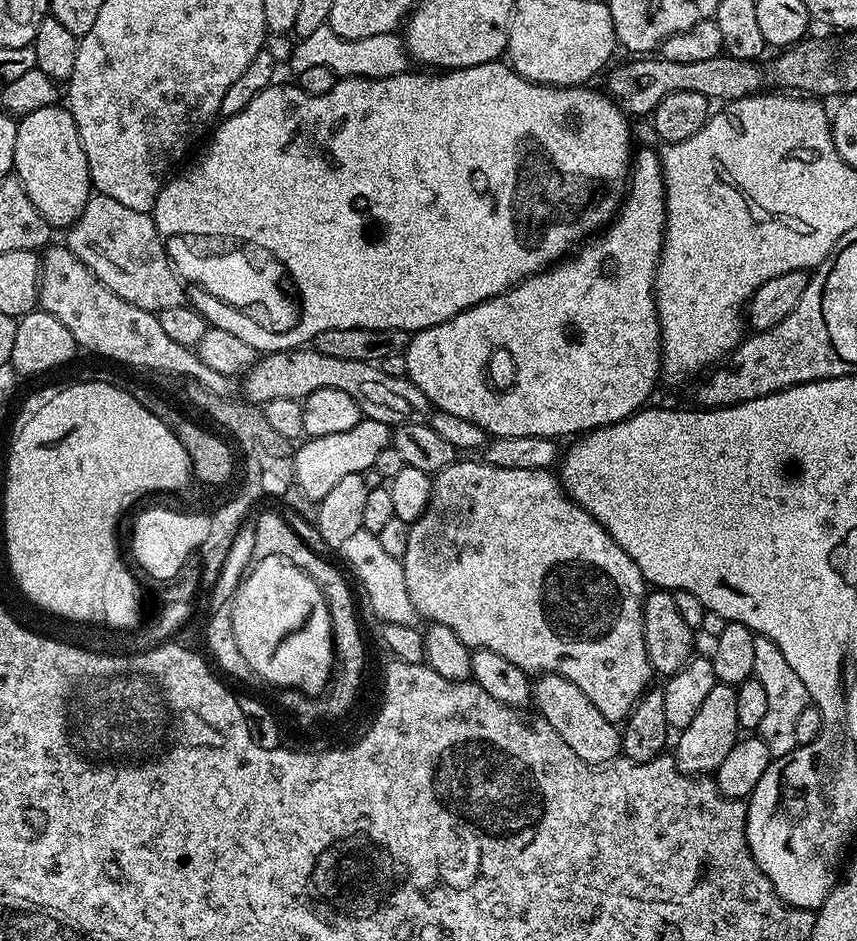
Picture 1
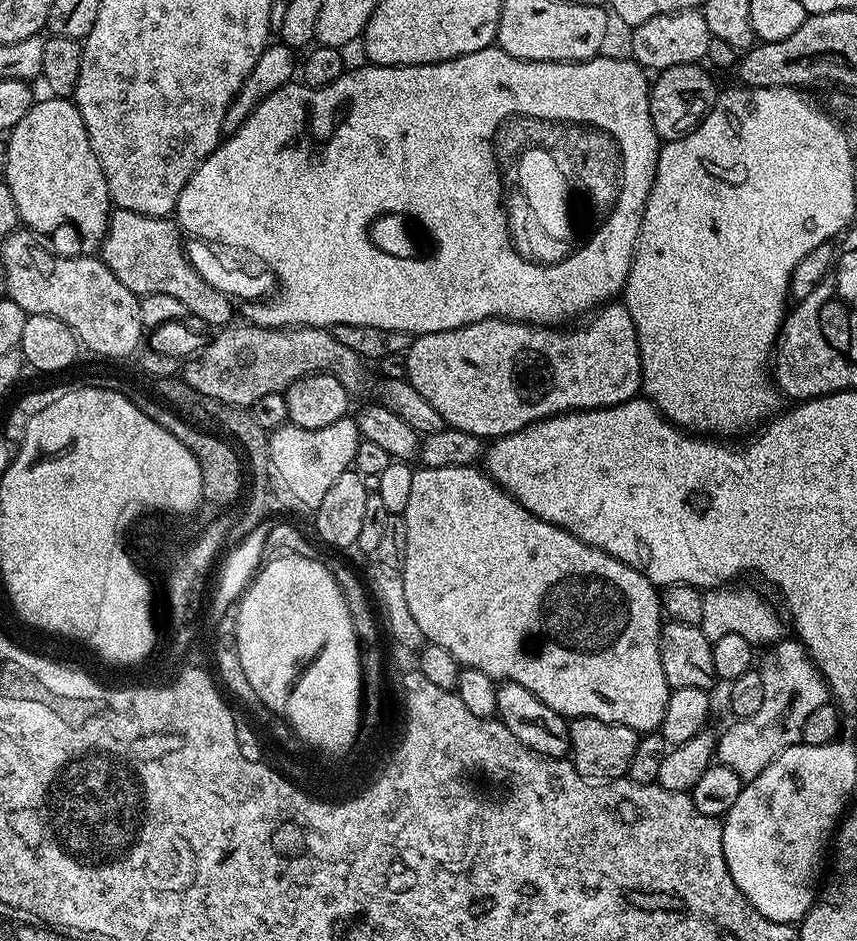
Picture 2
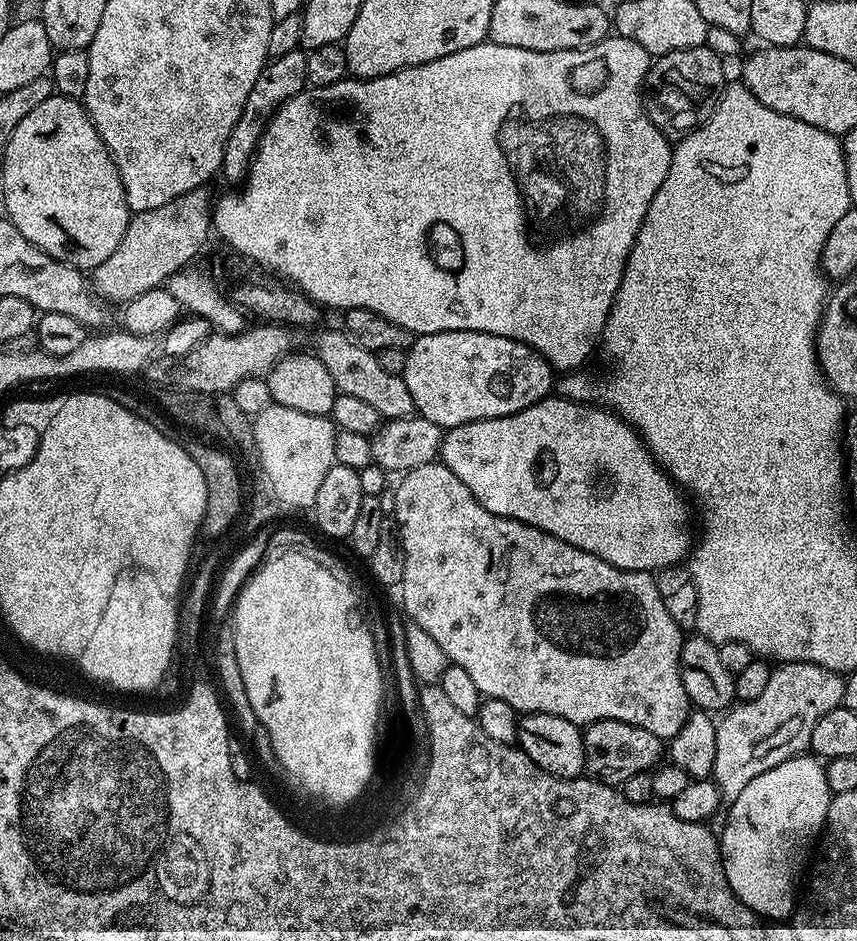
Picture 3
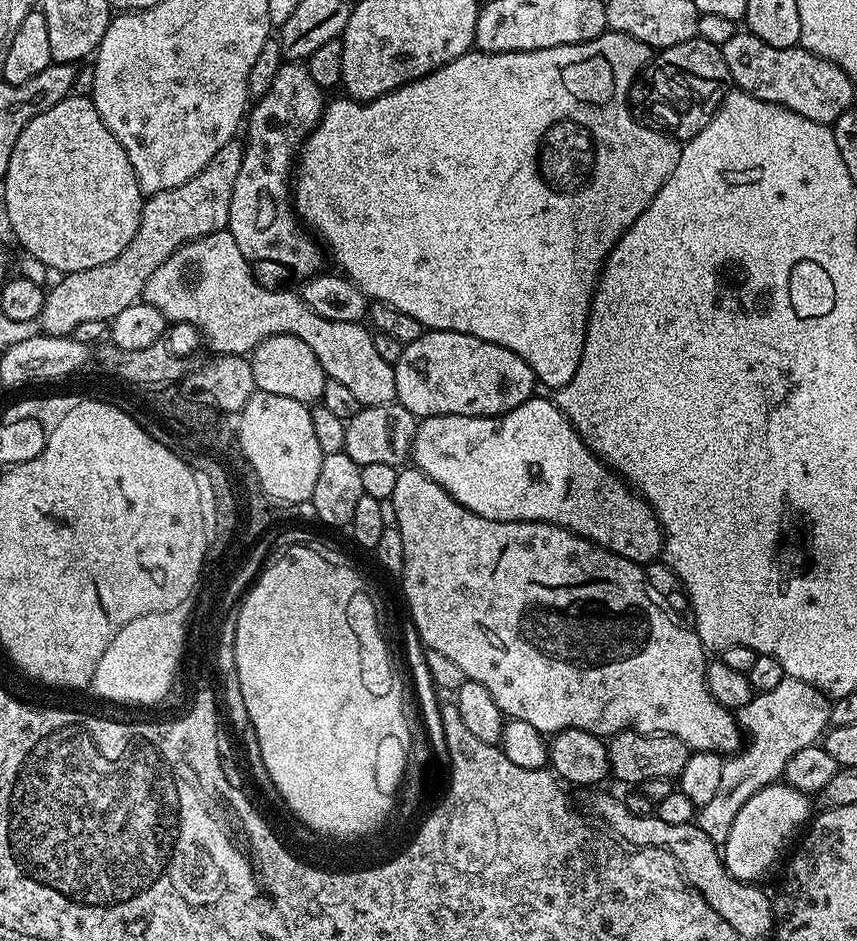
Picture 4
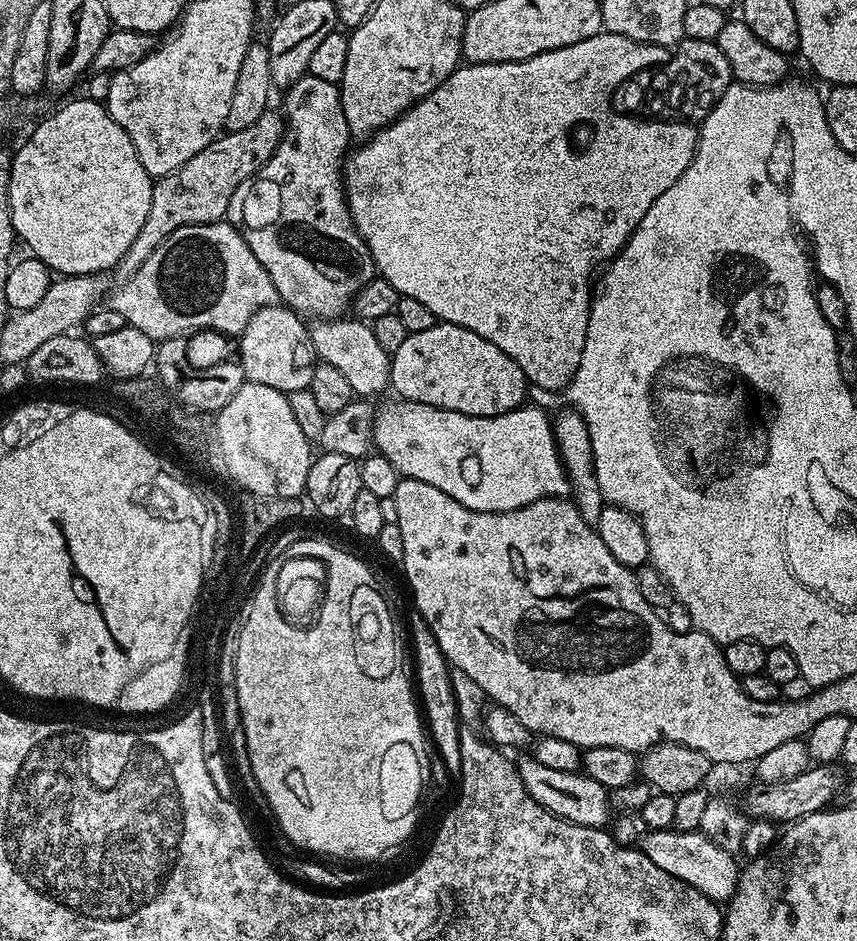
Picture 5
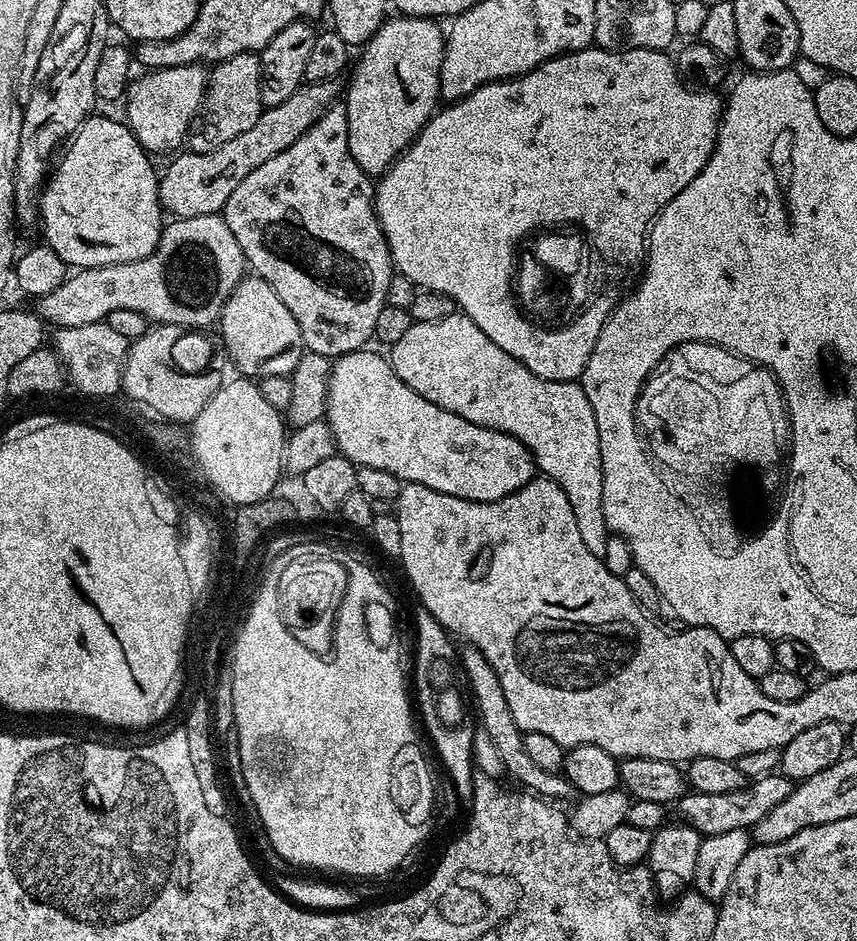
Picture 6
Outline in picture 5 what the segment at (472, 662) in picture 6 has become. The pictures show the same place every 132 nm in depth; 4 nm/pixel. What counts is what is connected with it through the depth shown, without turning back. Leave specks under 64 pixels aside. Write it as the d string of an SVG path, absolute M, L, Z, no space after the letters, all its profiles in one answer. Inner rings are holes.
M524 755L528 756L515 761L516 769L522 778L522 786L526 786L526 794L530 794L530 798L534 798L538 806L550 810L550 814L558 818L587 828L604 828L609 823L614 809L610 790L602 786L602 782L594 782L594 778L585 776L583 771L549 770L547 766L542 766L542 762L536 760L535 755Z

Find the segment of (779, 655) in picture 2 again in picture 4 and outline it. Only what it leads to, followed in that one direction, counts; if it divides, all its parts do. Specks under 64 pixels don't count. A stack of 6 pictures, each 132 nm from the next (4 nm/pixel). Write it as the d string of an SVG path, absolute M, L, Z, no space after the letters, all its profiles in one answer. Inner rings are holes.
M785 676L778 686L774 686L774 690L755 693L752 700L738 710L740 727L747 743L739 752L725 759L718 794L714 794L710 802L699 805L694 822L702 834L722 846L730 834L730 826L734 826L734 814L742 810L746 798L767 784L779 781L783 777L786 762L794 758L798 750L817 743L823 737L829 727L831 709L829 697L823 696L806 682L798 682L798 678L793 676Z

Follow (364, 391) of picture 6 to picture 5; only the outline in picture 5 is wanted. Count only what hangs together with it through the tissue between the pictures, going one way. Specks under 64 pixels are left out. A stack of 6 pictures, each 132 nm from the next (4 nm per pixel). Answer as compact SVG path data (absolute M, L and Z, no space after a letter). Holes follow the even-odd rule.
M406 400L395 403L388 404L381 412L379 409L375 413L372 438L375 451L379 455L390 458L390 462L394 462L394 466L400 471L401 477L417 480L418 482L430 482L430 486L438 486L438 490L442 490L442 494L450 494L450 498L454 498L454 502L462 502L462 506L466 506L475 512L509 512L510 510L518 510L522 506L530 506L530 502L538 502L547 496L564 498L569 495L568 472L564 469L563 462L560 461L554 424L550 416L548 420L547 414L542 409L521 406L510 410L506 414L498 414L497 416L471 416L470 414L458 414L454 410L442 410L438 406L426 406L422 402Z

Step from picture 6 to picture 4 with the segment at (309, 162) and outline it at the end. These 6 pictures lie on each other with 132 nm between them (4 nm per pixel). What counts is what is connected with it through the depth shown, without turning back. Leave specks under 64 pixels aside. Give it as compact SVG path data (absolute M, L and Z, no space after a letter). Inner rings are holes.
M284 62L281 63L278 74L274 74L274 82L270 86L270 90L266 90L264 96L259 97L251 105L250 111L246 116L246 132L248 128L248 137L243 137L242 143L244 146L244 157L242 158L242 170L238 170L238 178L234 178L234 198L230 198L230 218L226 231L234 238L234 242L238 242L238 250L242 250L242 254L250 262L256 260L273 260L276 264L281 264L284 268L289 268L292 272L297 272L300 278L315 276L325 267L324 256L321 245L318 243L317 237L298 219L293 201L290 199L290 181L294 176L294 165L298 160L298 153L303 145L305 136L315 128L321 116L324 115L324 105L326 103L325 93L318 86L318 82L314 82L314 78L310 78L310 70L307 63L304 62Z

